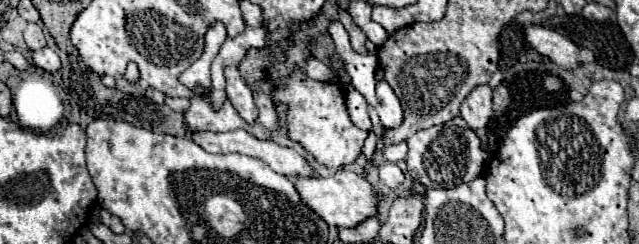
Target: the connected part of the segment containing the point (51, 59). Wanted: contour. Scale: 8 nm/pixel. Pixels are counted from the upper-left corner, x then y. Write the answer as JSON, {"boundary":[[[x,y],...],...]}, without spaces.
{"boundary":[[[44,47],[44,49],[38,49],[34,51],[34,65],[40,67],[42,71],[48,71],[48,73],[54,73],[60,69],[60,57],[50,49],[50,47]]]}

